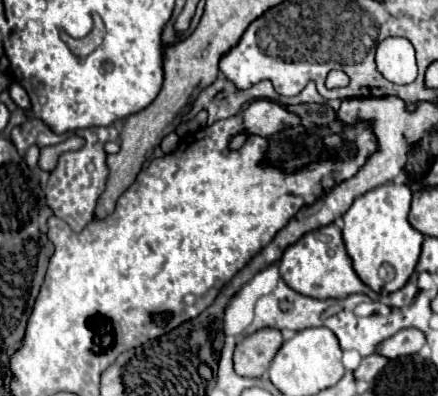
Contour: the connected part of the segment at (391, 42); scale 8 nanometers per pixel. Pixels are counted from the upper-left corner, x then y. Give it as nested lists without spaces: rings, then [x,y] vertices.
[[[387,37],[377,47],[377,69],[395,85],[407,85],[417,77],[413,45],[403,37]]]

